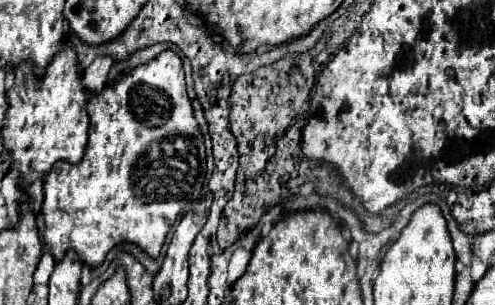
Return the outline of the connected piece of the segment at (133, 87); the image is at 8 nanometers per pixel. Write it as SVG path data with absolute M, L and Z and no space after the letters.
M164 50L164 54L132 68L130 74L94 94L86 110L90 114L90 132L84 158L78 164L56 162L46 176L42 240L50 246L56 260L72 248L90 266L98 266L120 242L134 242L156 258L176 216L186 204L200 198L206 178L204 140L186 94L180 58L172 50Z

